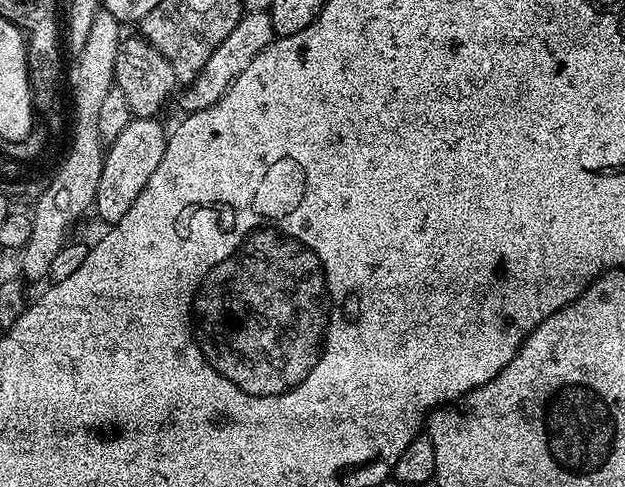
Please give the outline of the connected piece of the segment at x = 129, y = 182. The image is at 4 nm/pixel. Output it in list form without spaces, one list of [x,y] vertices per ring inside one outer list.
[[[133,117],[119,131],[119,135],[108,144],[105,152],[103,171],[99,175],[95,210],[105,223],[116,223],[131,211],[131,203],[139,199],[139,191],[147,187],[147,179],[151,179],[155,167],[163,160],[163,151],[167,140],[167,129],[160,125],[160,120],[152,117]]]

